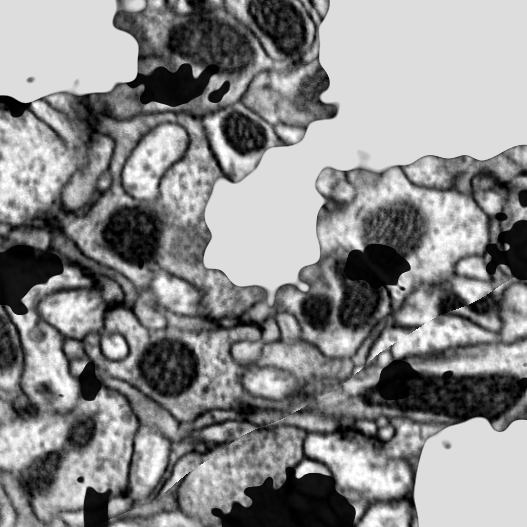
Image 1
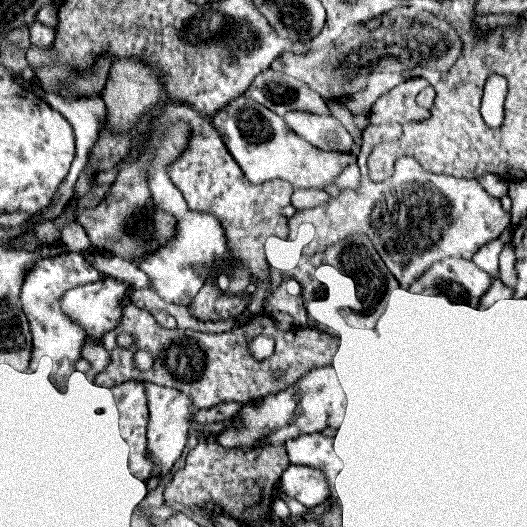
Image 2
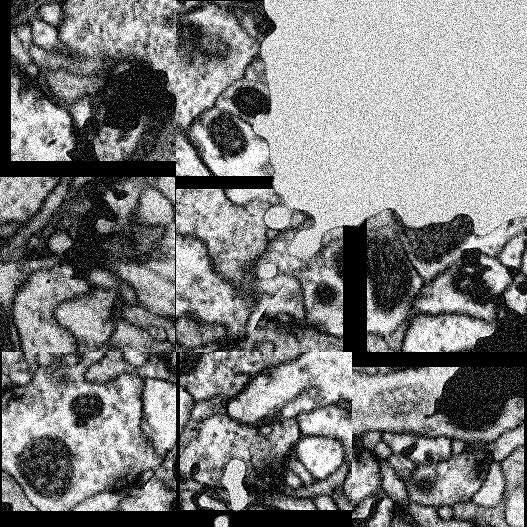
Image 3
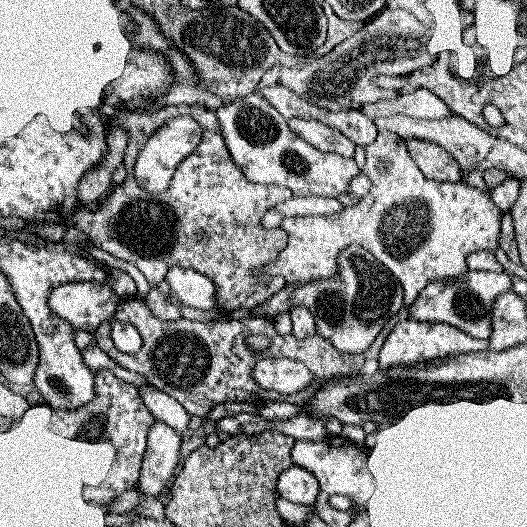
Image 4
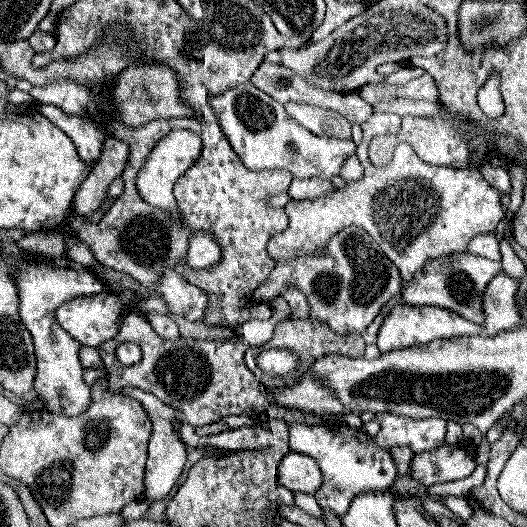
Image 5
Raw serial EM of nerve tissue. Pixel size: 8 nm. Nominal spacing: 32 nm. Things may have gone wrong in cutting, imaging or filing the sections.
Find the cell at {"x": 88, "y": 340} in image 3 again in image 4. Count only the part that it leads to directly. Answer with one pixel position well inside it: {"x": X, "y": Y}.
{"x": 85, "y": 306}

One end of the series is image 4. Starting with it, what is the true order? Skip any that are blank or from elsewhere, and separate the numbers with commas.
4, 1, 5, 2, 3

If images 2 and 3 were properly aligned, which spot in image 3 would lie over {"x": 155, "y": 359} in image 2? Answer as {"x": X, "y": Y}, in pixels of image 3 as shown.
{"x": 148, "y": 353}

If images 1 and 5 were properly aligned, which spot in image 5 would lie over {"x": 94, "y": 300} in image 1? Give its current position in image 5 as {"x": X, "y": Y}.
{"x": 109, "y": 306}

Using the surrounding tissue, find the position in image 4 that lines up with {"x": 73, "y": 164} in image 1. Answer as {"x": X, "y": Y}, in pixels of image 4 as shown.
{"x": 86, "y": 157}

